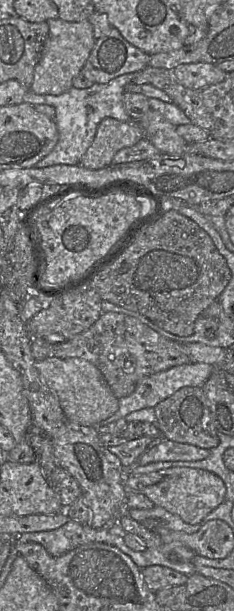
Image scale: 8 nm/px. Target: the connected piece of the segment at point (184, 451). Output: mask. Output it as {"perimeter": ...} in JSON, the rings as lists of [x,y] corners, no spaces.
{"perimeter":[[[164,440],[144,452],[135,465],[164,461],[198,461],[208,457],[210,450],[195,445]]]}

